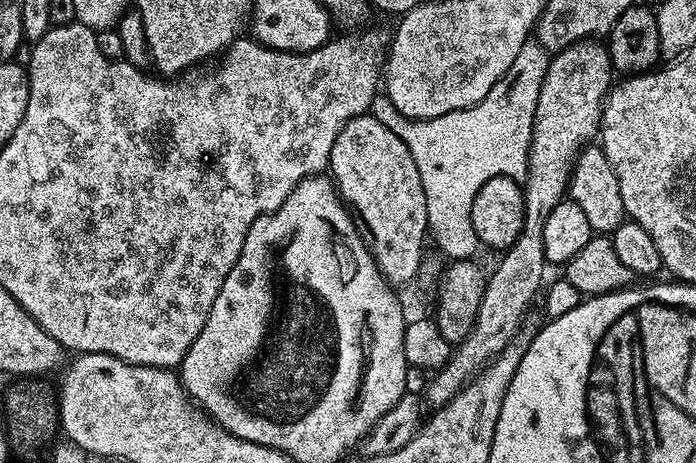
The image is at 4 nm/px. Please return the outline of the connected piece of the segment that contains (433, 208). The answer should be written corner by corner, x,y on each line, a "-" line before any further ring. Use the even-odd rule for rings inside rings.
529,42
518,50
518,58
514,58
514,66
506,70
506,74
493,86
490,94
469,108
454,110
450,114
442,114
429,120
411,120
406,118
390,102
386,94
377,94
372,99
370,114
382,122
410,150
414,158
414,166
418,166
418,178
422,178
422,190
426,194
426,218
430,240
437,244
448,258
472,258
477,254
478,241
474,234
474,222
470,222
470,210
474,206
474,198
486,182
495,176
509,176
512,180
525,181
528,178
528,147
532,141
532,123
538,106
538,94
542,90
542,82
546,78
546,70
550,52
539,42

